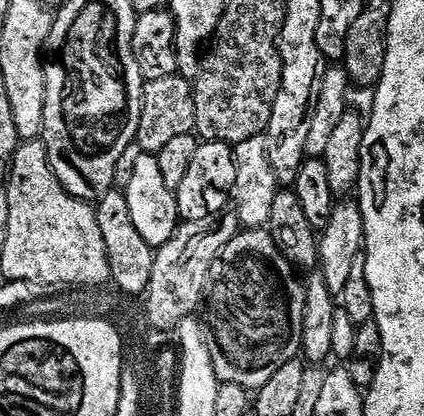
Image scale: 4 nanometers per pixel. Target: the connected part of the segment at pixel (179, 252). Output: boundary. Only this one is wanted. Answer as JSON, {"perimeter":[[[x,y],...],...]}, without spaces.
{"perimeter":[[[232,210],[223,211],[206,227],[210,226],[211,228],[206,228],[195,236],[189,236],[185,230],[179,230],[172,234],[172,238],[168,238],[168,242],[157,245],[152,262],[152,278],[144,293],[146,320],[152,327],[173,329],[201,305],[208,270],[216,254],[222,249],[224,242],[228,242],[228,238],[240,231],[238,216]]]}

